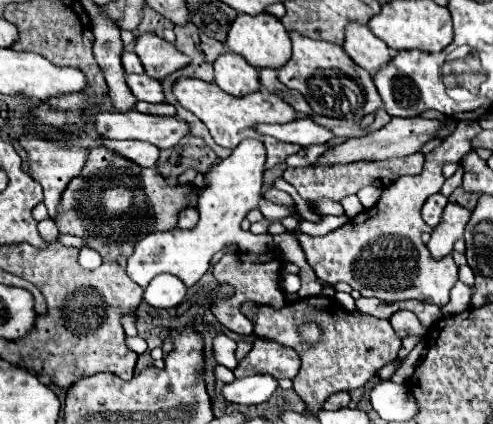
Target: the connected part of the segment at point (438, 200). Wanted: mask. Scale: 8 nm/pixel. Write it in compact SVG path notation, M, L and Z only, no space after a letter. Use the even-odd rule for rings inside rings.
M432 194L426 202L424 202L424 206L422 206L422 218L424 218L424 222L426 224L430 224L432 228L438 224L438 220L440 220L440 214L442 214L442 210L444 210L444 206L448 204L448 198L444 196L444 194Z

